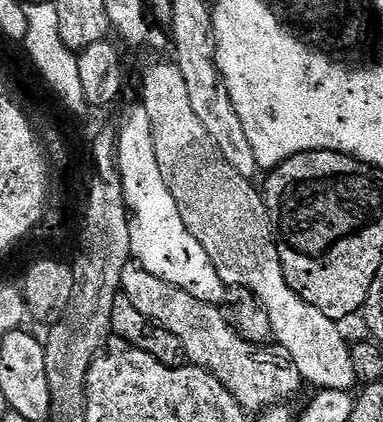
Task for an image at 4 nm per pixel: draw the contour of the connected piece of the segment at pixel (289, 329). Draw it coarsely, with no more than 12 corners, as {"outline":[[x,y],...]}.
{"outline":[[177,63],[140,103],[156,161],[227,288],[307,384],[353,392],[351,344],[282,272],[263,192],[224,161]]}

